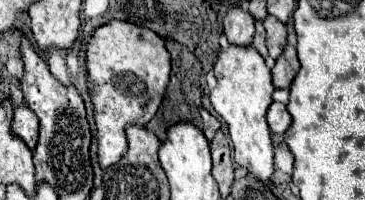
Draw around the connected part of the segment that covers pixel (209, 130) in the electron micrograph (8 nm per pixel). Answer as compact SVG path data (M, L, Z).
M204 108L200 112L200 116L202 116L202 122L204 122L204 136L208 140L212 140L212 136L216 134L216 130L220 130L220 122L208 110L204 110Z

